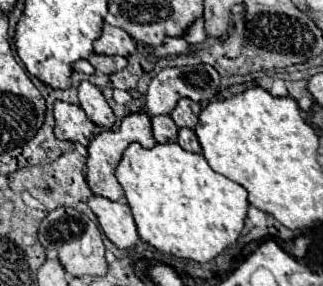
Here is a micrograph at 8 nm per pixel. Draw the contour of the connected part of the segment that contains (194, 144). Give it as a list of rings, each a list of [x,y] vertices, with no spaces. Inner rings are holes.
[[[182,128],[182,130],[178,132],[178,144],[180,144],[186,152],[196,152],[196,154],[202,152],[196,134],[194,134],[192,130],[188,130],[188,128]]]

